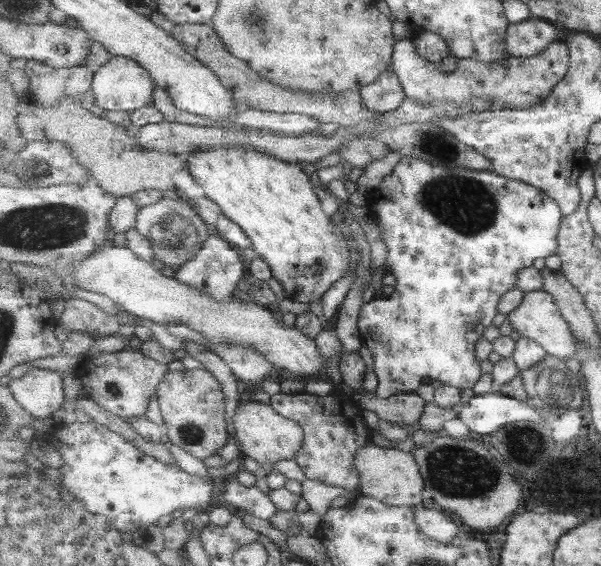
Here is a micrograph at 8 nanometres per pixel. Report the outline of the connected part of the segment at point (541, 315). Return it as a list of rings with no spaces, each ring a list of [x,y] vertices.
[[[545,289],[525,293],[522,304],[509,315],[508,319],[515,331],[521,336],[539,342],[549,355],[563,360],[578,357],[580,350],[574,331],[555,302],[555,296]]]

